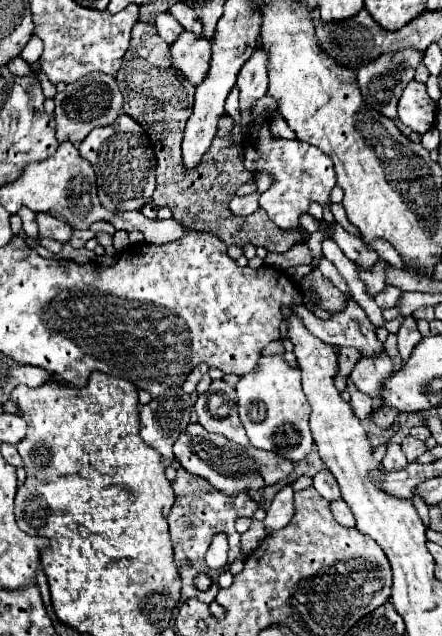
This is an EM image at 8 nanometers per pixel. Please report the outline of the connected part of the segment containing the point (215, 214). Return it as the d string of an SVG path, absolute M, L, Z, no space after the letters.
M137 23L131 31L131 47L127 57L123 57L123 65L117 73L119 89L125 97L123 111L133 117L149 135L149 141L155 149L155 177L157 187L153 197L147 203L155 207L169 207L173 211L173 219L179 221L187 229L195 231L211 231L219 235L219 239L227 245L243 247L253 243L255 247L265 247L267 251L283 253L297 241L305 239L305 233L281 231L273 221L269 221L263 209L257 209L253 215L235 217L229 209L229 201L235 197L237 187L253 179L253 173L243 167L243 147L231 141L233 121L229 115L223 117L223 125L219 123L219 135L213 139L203 161L187 169L181 157L181 139L187 117L193 113L193 93L195 87L189 79L177 71L171 63L169 45L157 35L157 29L149 23Z

